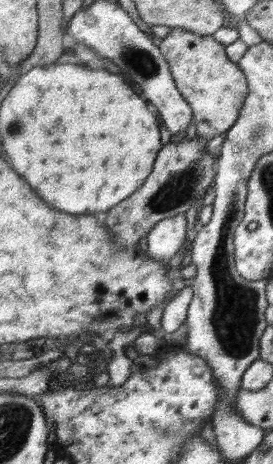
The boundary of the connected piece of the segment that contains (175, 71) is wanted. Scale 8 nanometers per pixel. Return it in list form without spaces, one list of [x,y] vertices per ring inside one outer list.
[[[172,28],[166,37],[156,40],[169,65],[170,73],[182,97],[190,104],[197,137],[205,141],[226,133],[238,119],[248,95],[244,72],[226,56],[225,45],[211,35],[197,34],[184,28]]]

